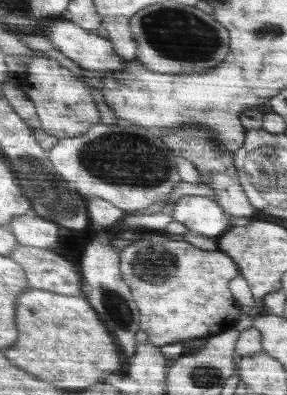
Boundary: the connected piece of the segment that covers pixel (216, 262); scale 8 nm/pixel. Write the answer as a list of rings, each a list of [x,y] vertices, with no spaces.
[[[140,239],[121,250],[118,261],[121,277],[130,287],[139,311],[139,329],[148,334],[148,339],[154,346],[213,337],[236,328],[240,320],[240,310],[236,308],[236,300],[228,290],[228,282],[237,276],[239,267],[234,259],[228,258],[228,254],[206,252],[186,240],[154,244],[152,240]]]

